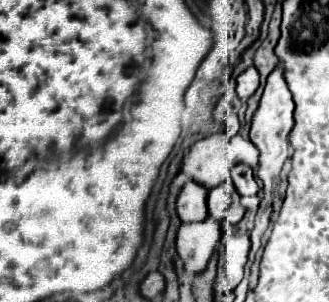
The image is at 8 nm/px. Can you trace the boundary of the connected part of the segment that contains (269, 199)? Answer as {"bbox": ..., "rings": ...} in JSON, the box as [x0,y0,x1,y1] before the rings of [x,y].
{"bbox":[249,67,293,209],"rings":[[[277,67],[265,85],[263,97],[259,101],[257,111],[253,113],[251,119],[251,131],[249,131],[249,139],[257,145],[259,149],[259,169],[257,169],[257,179],[263,183],[263,201],[261,201],[261,209],[263,207],[271,207],[275,201],[275,189],[279,189],[279,177],[281,177],[281,167],[283,163],[289,159],[289,131],[293,129],[293,101],[291,101],[291,91],[287,89],[287,83],[283,79],[283,69]]]}

